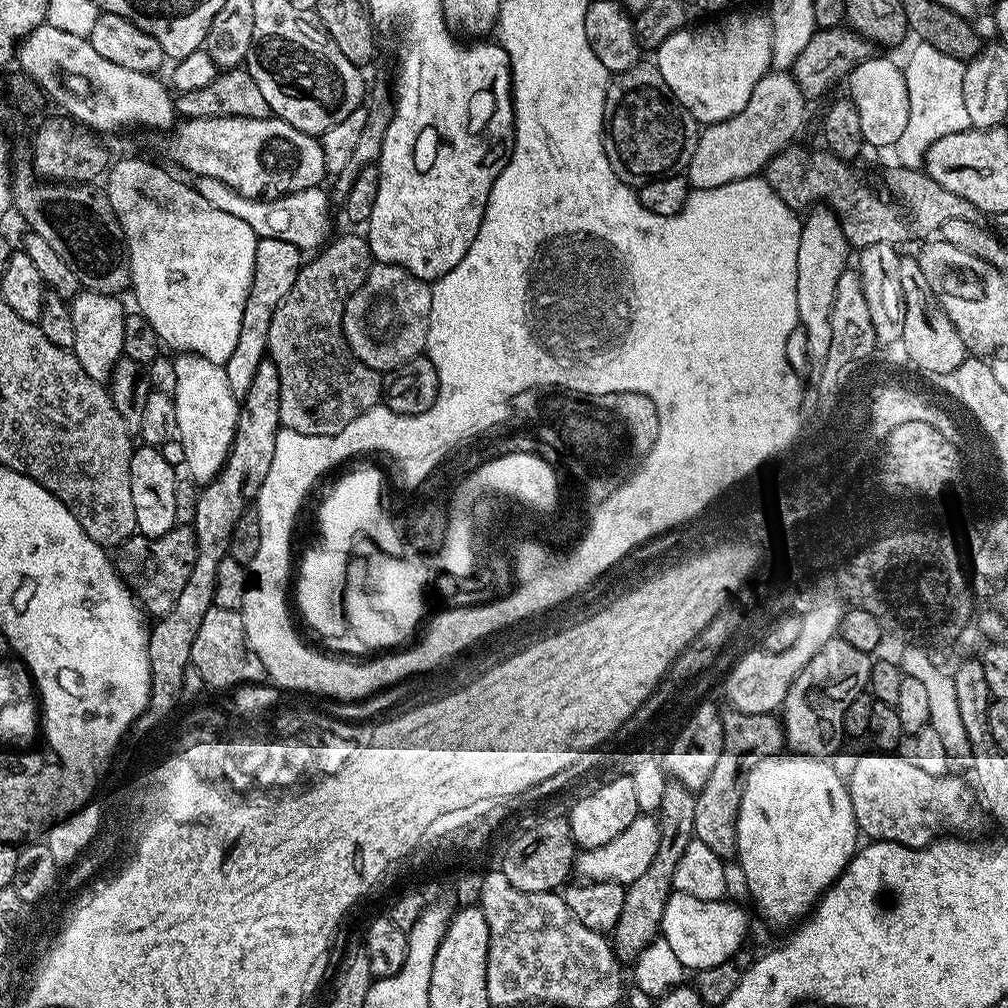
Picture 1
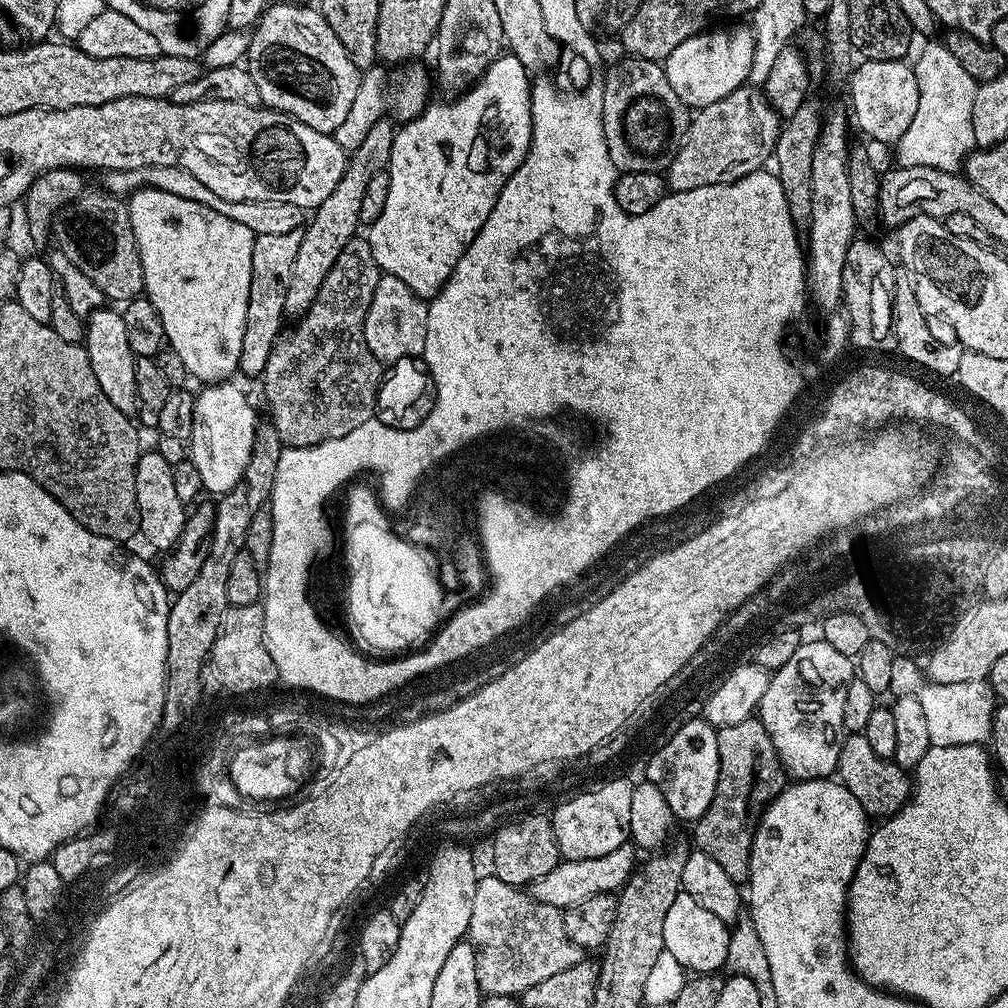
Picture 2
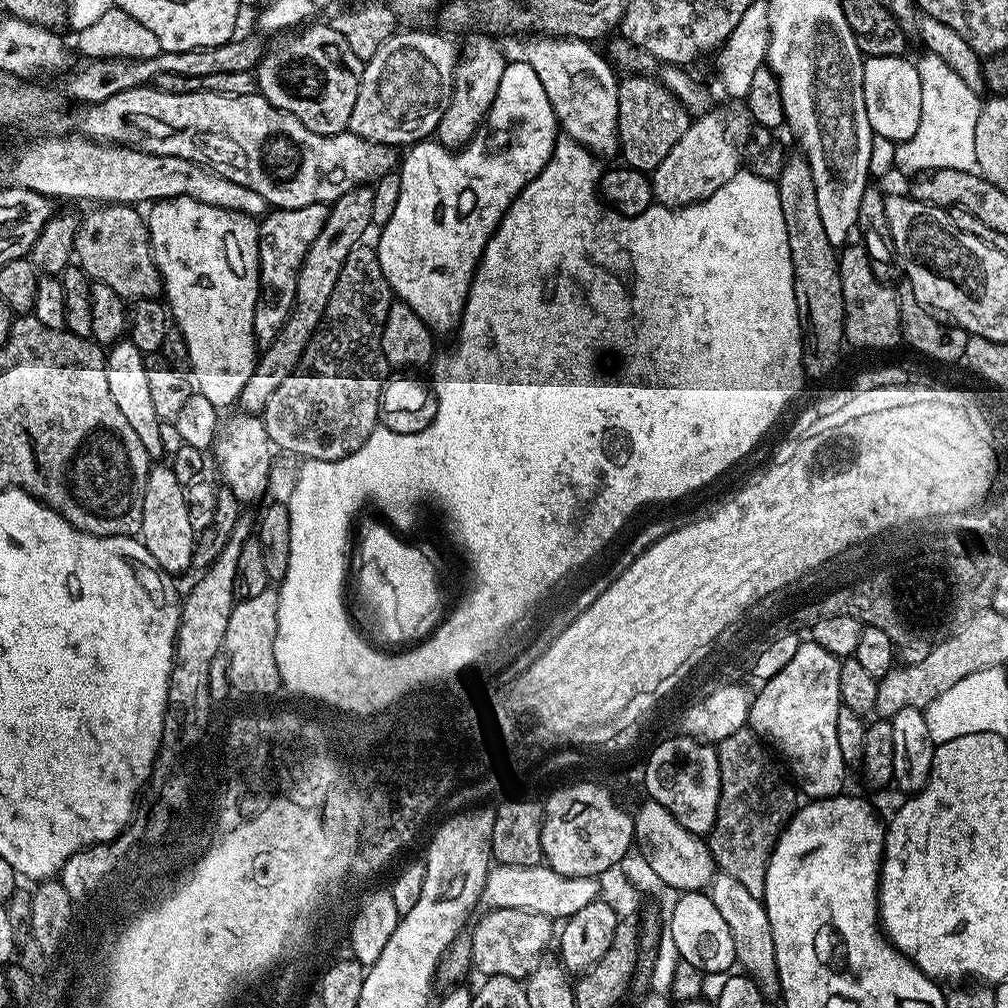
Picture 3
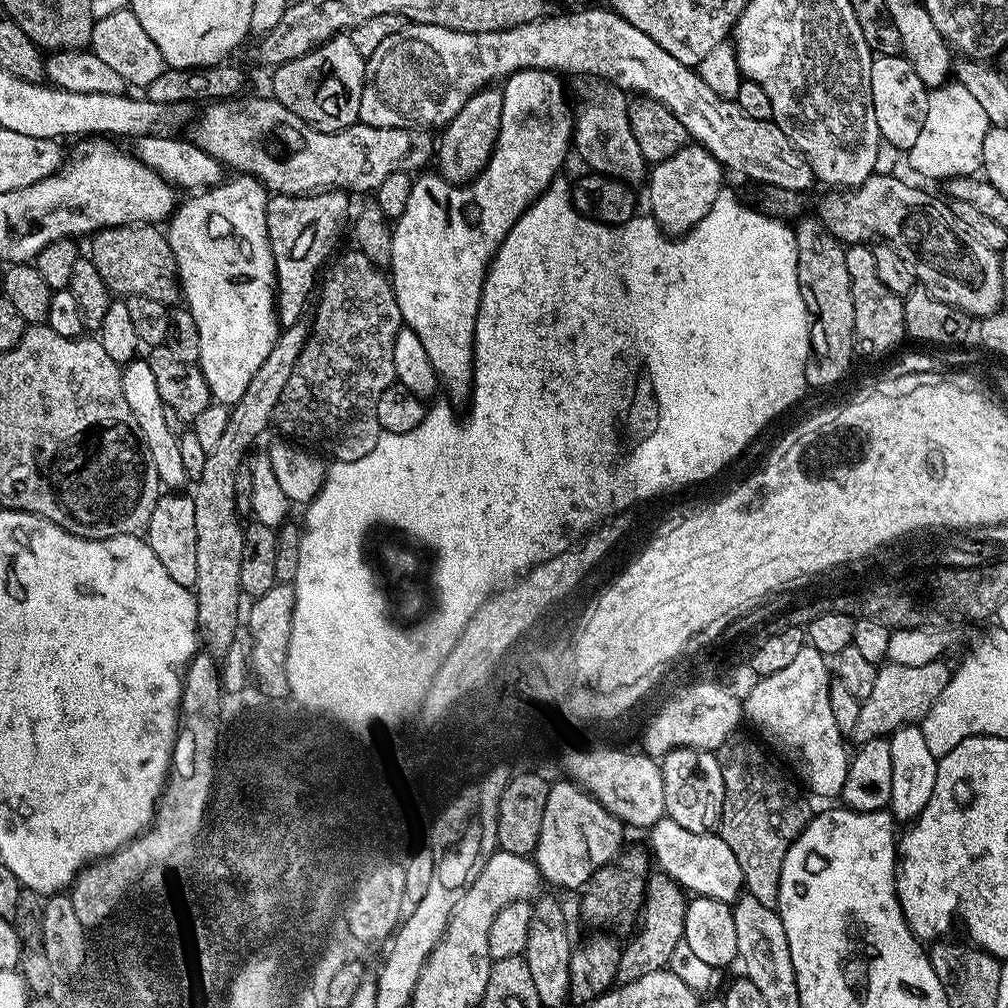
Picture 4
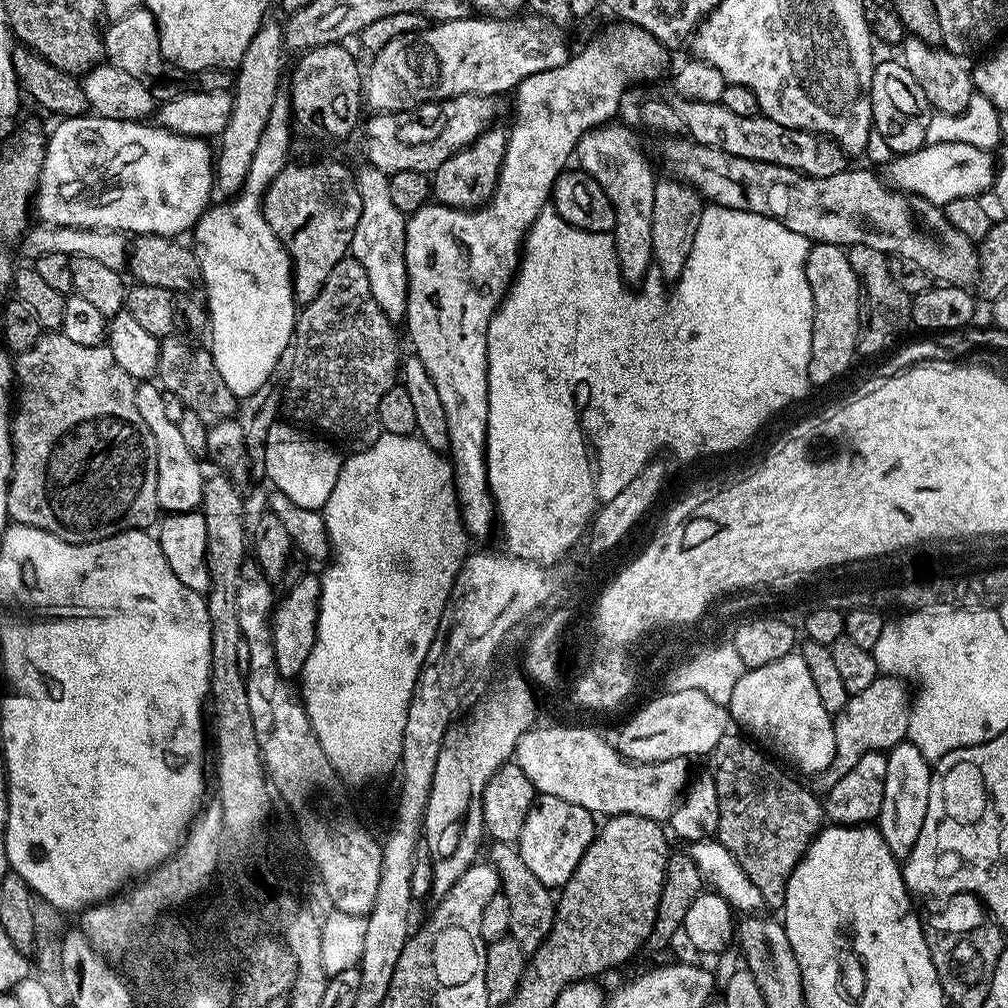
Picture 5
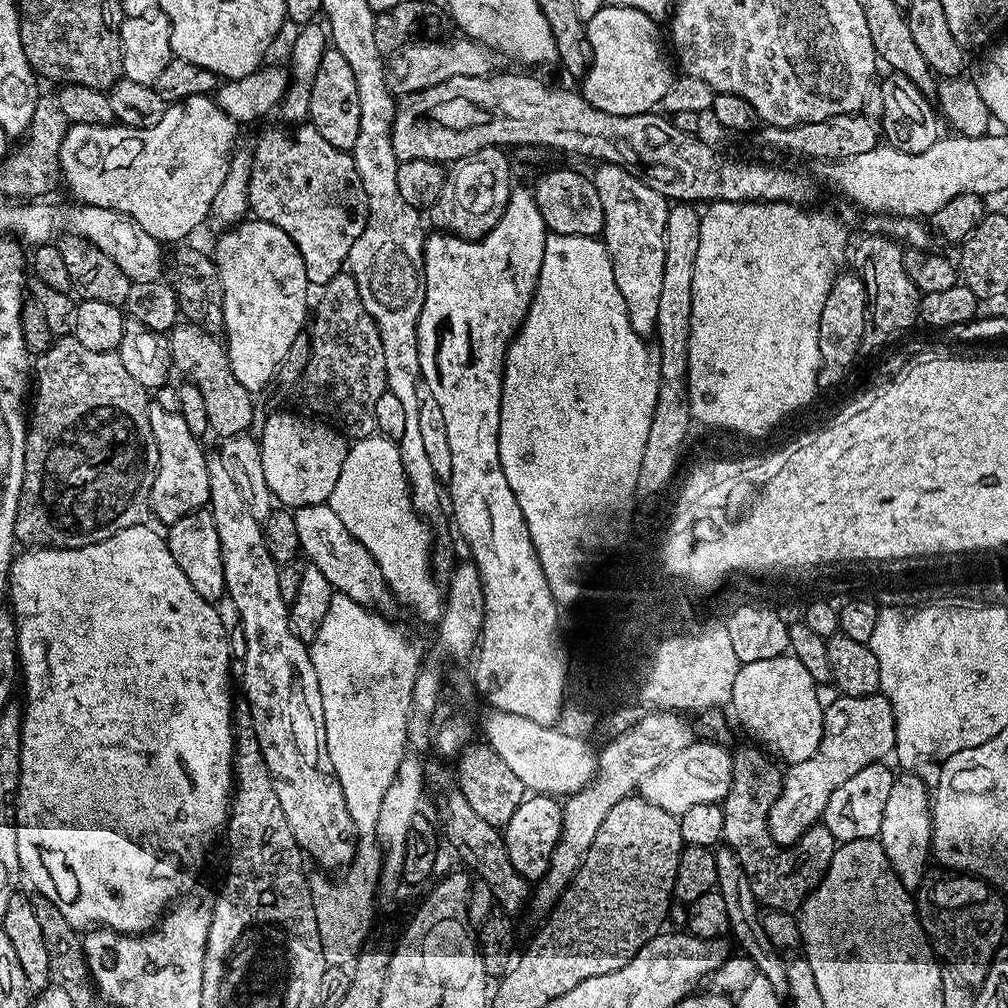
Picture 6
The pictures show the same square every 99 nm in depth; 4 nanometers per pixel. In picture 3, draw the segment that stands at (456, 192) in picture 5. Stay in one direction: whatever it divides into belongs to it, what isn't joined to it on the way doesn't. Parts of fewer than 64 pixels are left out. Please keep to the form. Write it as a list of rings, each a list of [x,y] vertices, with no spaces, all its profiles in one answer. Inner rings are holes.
[[[476,34],[472,41],[468,44],[468,49],[463,49],[463,59],[457,63],[456,73],[452,79],[452,97],[450,98],[450,106],[446,106],[446,114],[442,114],[442,122],[438,122],[434,133],[435,139],[445,144],[447,148],[453,150],[464,147],[469,140],[476,134],[476,129],[483,124],[484,119],[488,117],[488,112],[492,109],[494,102],[494,94],[498,90],[498,82],[502,82],[502,74],[504,73],[504,65],[506,57],[504,52],[495,44],[493,37],[488,34]]]

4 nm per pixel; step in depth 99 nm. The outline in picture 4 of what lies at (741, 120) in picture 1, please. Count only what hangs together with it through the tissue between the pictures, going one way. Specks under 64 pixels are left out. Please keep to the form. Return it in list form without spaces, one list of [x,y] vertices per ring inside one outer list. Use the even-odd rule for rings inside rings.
[[[689,142],[662,163],[651,165],[646,176],[647,211],[660,223],[662,231],[673,238],[679,238],[695,224],[702,222],[706,214],[710,214],[714,202],[725,187],[724,176],[725,169],[702,145]]]

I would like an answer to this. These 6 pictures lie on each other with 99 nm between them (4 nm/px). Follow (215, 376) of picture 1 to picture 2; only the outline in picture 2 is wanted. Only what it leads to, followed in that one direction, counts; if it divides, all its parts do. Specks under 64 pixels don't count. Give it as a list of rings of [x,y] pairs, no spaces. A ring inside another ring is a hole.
[[[212,382],[204,388],[199,393],[198,391],[194,396],[194,418],[192,419],[192,435],[190,437],[190,459],[194,462],[194,467],[197,468],[198,474],[202,477],[202,486],[204,487],[204,492],[210,494],[213,492],[213,497],[219,498],[223,496],[224,493],[230,491],[240,479],[243,478],[243,472],[246,470],[247,463],[250,462],[252,451],[255,446],[255,434],[258,425],[258,418],[256,418],[256,412],[252,409],[252,404],[248,401],[248,396],[239,388],[238,385],[232,384],[233,382]]]

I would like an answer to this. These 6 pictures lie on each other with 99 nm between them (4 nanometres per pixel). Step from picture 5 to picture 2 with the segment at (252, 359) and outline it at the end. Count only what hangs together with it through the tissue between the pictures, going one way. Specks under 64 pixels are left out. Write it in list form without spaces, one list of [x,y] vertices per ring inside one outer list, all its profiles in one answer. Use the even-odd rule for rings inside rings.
[[[137,188],[127,197],[128,217],[134,230],[136,245],[140,251],[142,274],[144,275],[143,295],[158,310],[158,318],[162,318],[162,330],[167,347],[182,358],[182,363],[189,377],[204,380],[200,382],[224,382],[229,379],[231,372],[235,373],[240,367],[242,354],[242,330],[246,330],[246,306],[250,298],[250,282],[252,281],[252,231],[242,222],[234,222],[234,218],[226,218],[226,214],[218,214],[218,210],[210,210],[210,206],[202,206],[198,202],[190,202],[186,198],[178,198],[178,194],[166,194],[166,190],[157,188]]]

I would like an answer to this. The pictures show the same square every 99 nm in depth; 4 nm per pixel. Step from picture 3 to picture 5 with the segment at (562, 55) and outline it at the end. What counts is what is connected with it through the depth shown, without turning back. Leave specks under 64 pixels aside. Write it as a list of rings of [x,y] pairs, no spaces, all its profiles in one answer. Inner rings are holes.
[[[609,122],[585,132],[576,144],[574,160],[579,171],[585,172],[610,198],[616,215],[616,253],[620,263],[620,273],[629,285],[636,286],[645,279],[648,267],[653,267],[652,223],[654,222],[654,190],[658,179],[652,173],[636,136],[624,124]]]

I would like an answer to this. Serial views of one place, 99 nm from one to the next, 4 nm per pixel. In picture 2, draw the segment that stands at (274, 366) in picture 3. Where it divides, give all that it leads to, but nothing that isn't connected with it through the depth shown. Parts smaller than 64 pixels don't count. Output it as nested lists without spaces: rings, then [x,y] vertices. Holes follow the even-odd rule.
[[[388,118],[374,122],[374,126],[370,126],[370,134],[366,134],[360,145],[351,149],[346,170],[342,178],[338,178],[338,186],[334,186],[334,191],[326,197],[326,202],[322,202],[311,213],[312,221],[309,222],[308,228],[306,224],[303,229],[302,246],[298,246],[298,255],[294,258],[294,266],[290,274],[290,290],[286,290],[285,317],[299,318],[307,312],[322,282],[326,282],[326,274],[330,274],[330,266],[338,262],[338,254],[342,254],[342,246],[346,246],[346,242],[350,242],[352,237],[357,235],[361,227],[362,194],[366,194],[366,186],[370,186],[370,178],[387,169],[395,137],[396,128]]]

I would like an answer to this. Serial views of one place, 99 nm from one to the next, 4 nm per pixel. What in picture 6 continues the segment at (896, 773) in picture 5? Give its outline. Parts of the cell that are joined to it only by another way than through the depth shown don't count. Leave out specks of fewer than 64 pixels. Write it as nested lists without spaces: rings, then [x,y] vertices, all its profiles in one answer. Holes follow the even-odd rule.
[[[908,770],[900,774],[904,776],[897,775],[893,779],[890,795],[886,798],[886,810],[882,810],[882,826],[878,837],[897,878],[902,882],[902,886],[909,890],[915,890],[916,887],[919,889],[925,883],[924,867],[930,864],[932,846],[930,788],[929,785],[927,788],[914,773],[915,771]]]

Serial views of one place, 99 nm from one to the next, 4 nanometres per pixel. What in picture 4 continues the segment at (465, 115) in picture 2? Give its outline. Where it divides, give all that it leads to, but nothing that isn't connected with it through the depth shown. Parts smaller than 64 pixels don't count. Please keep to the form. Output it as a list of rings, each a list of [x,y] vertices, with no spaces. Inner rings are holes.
[[[531,68],[530,70],[522,70],[515,72],[513,76],[509,76],[503,81],[502,91],[502,122],[498,130],[498,138],[496,139],[496,148],[492,151],[492,156],[488,160],[488,165],[476,175],[475,180],[471,180],[468,184],[451,184],[449,180],[443,180],[438,174],[432,176],[417,175],[412,181],[412,189],[410,190],[410,198],[406,202],[406,210],[402,210],[402,214],[394,221],[394,231],[392,233],[392,259],[390,261],[390,279],[392,289],[396,295],[398,302],[398,310],[403,327],[414,330],[414,334],[418,334],[418,338],[422,338],[422,347],[426,349],[426,354],[430,358],[430,366],[434,366],[437,377],[448,387],[448,392],[452,396],[469,395],[470,389],[474,383],[472,374],[472,345],[474,344],[474,334],[476,333],[476,319],[478,318],[478,310],[480,309],[480,299],[482,298],[482,290],[484,289],[484,279],[488,276],[488,266],[495,258],[496,252],[500,248],[500,243],[506,238],[506,234],[514,226],[514,222],[518,222],[518,218],[527,210],[528,205],[532,204],[539,196],[552,185],[552,181],[557,179],[560,167],[564,164],[568,152],[570,156],[570,141],[572,139],[572,129],[574,127],[574,116],[568,112],[568,100],[564,97],[564,88],[560,85],[561,77],[557,73],[543,72],[541,68]]]

